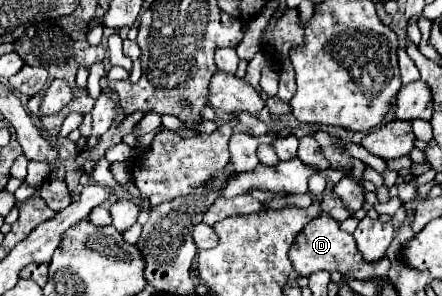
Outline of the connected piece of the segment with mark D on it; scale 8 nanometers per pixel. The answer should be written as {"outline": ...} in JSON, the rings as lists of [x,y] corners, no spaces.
{"outline":[[[325,212],[317,218],[313,218],[307,228],[303,228],[303,232],[295,238],[291,250],[289,250],[289,260],[295,268],[295,272],[299,276],[311,276],[313,272],[319,270],[327,270],[327,272],[341,272],[347,278],[355,278],[355,280],[381,280],[385,278],[385,274],[389,272],[391,262],[387,258],[381,258],[379,262],[365,262],[355,246],[355,238],[347,232],[343,232],[339,228],[339,224],[327,216]]]}

